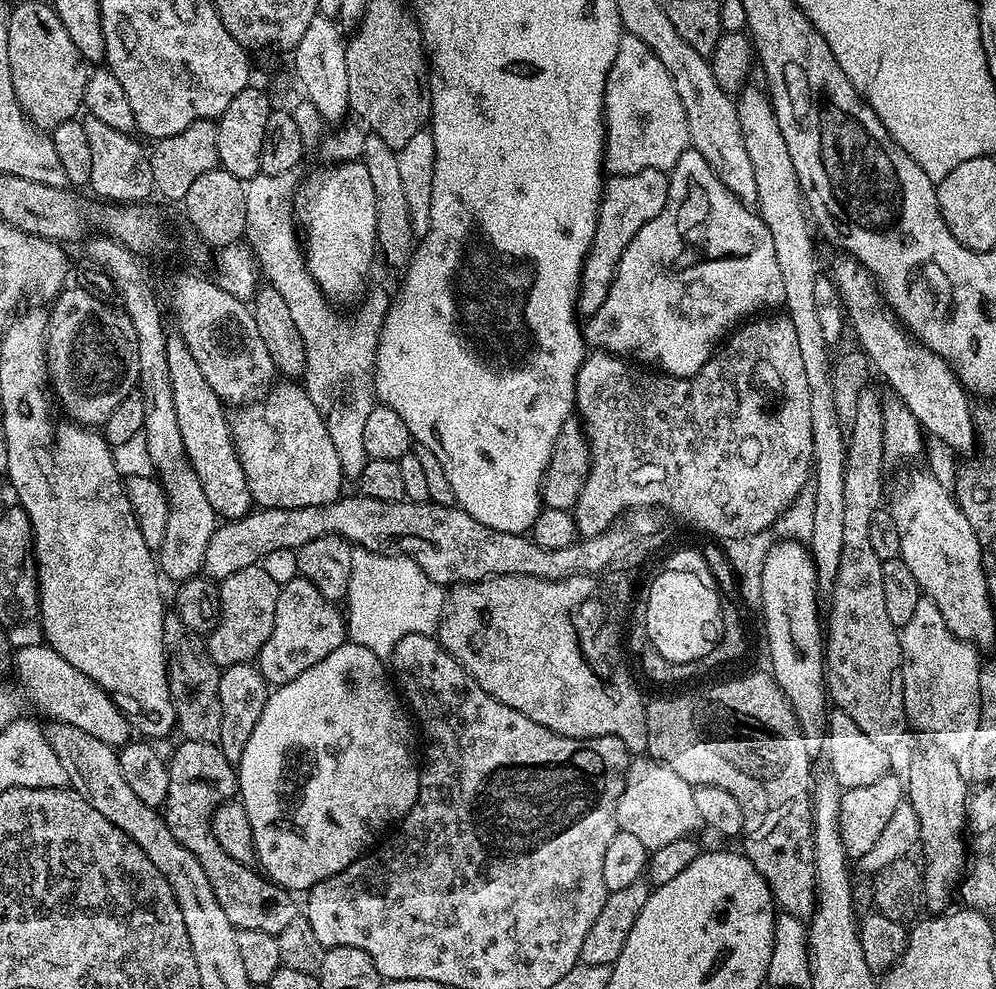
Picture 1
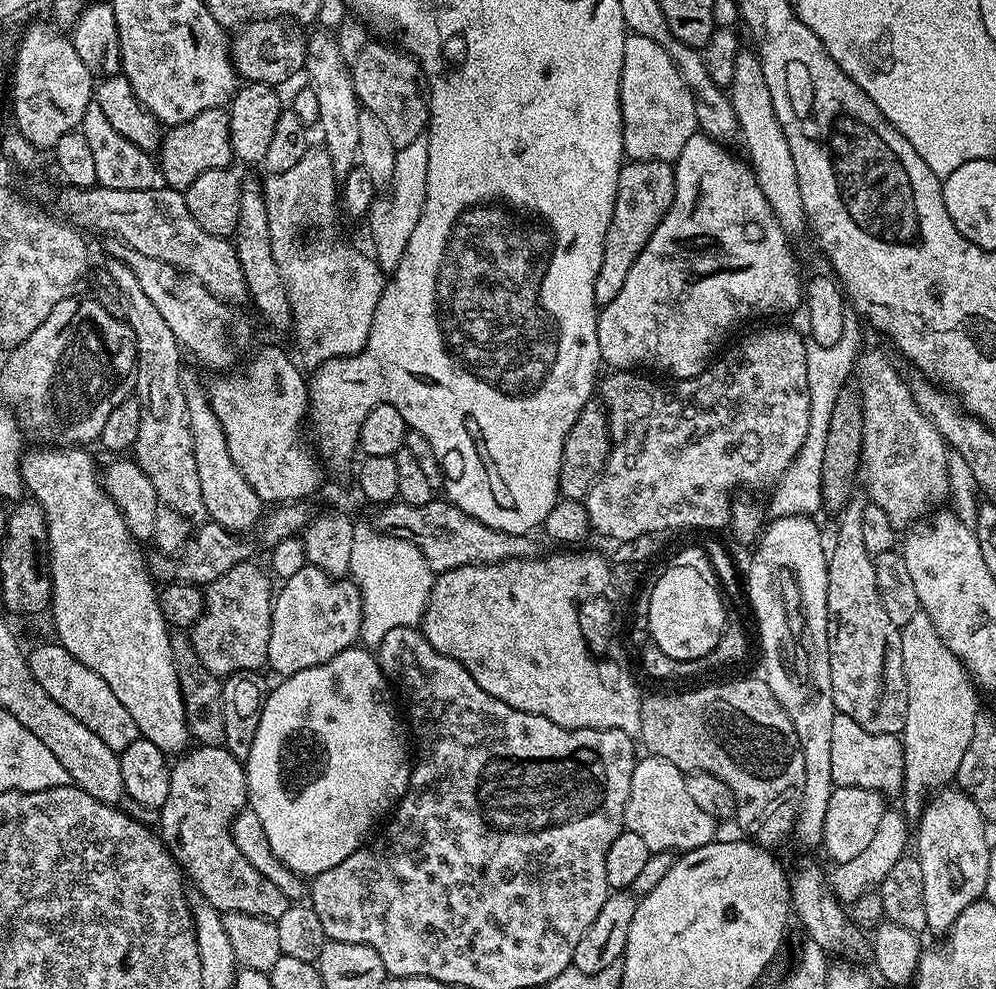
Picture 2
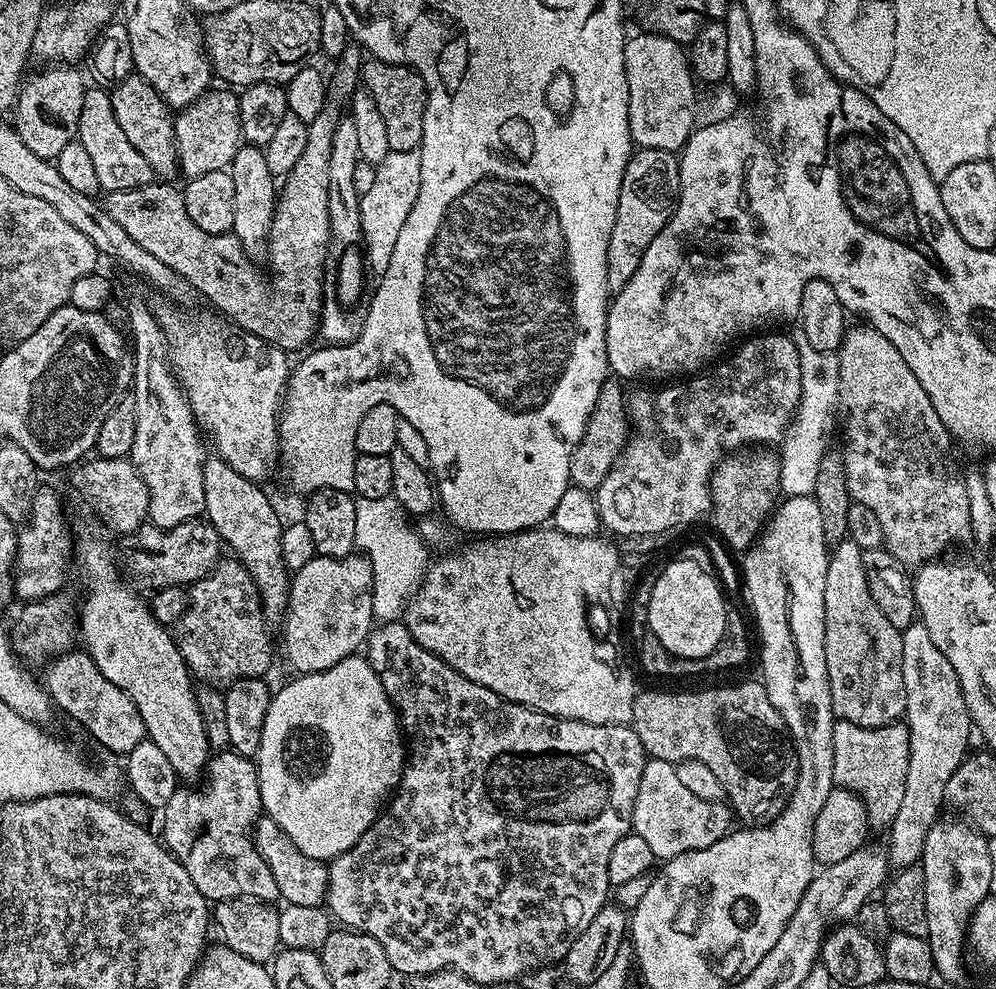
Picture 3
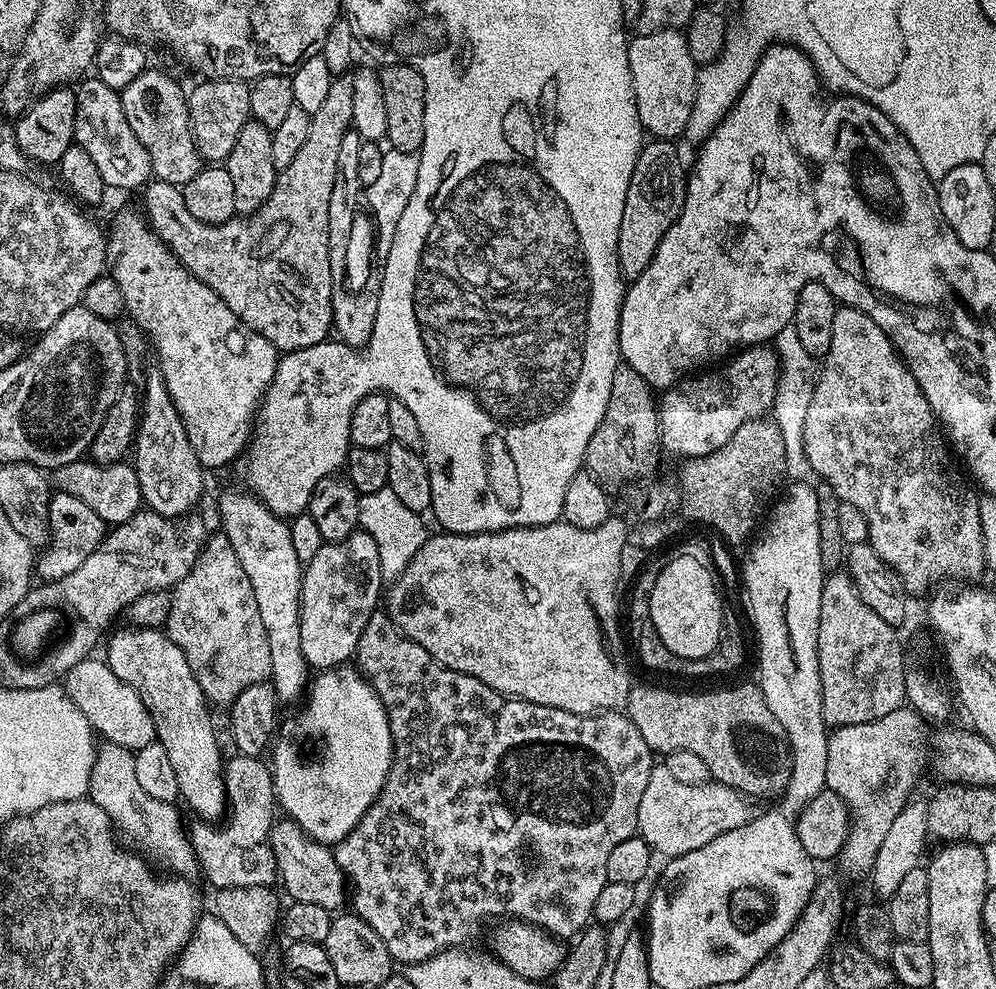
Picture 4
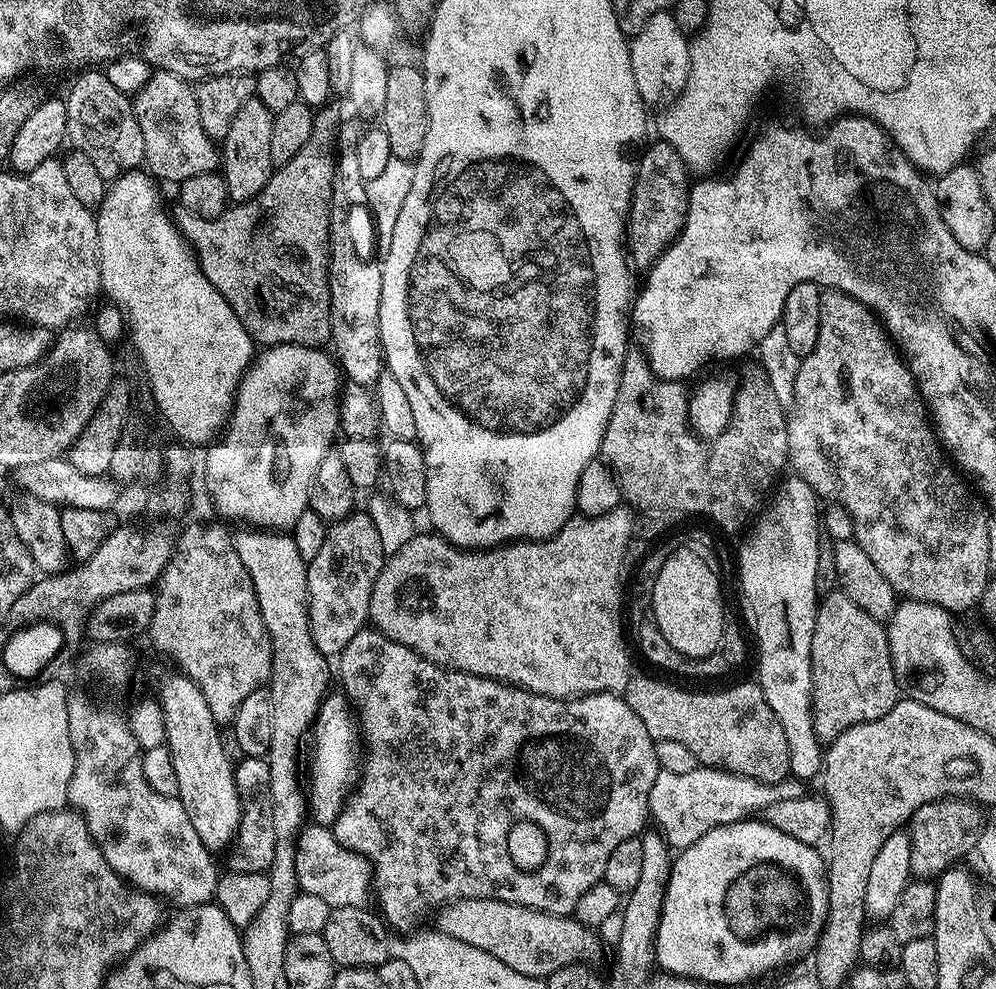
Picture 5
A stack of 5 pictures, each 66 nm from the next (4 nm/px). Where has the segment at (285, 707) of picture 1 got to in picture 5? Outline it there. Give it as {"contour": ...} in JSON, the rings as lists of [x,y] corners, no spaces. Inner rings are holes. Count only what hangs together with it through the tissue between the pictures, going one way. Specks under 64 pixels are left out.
{"contour":[[[329,694],[325,696],[324,701],[320,704],[320,715],[318,717],[318,729],[320,728],[320,749],[312,756],[312,765],[307,765],[306,768],[306,782],[308,778],[308,786],[306,785],[306,801],[310,809],[310,816],[315,823],[323,824],[325,826],[331,826],[336,823],[339,819],[341,812],[344,811],[346,807],[346,801],[349,799],[350,793],[353,791],[354,785],[352,783],[358,780],[358,774],[356,778],[356,728],[355,724],[358,724],[358,720],[352,717],[352,710],[354,710],[353,705],[350,703],[349,697],[344,694],[339,694],[340,696],[335,696],[335,694]]]}

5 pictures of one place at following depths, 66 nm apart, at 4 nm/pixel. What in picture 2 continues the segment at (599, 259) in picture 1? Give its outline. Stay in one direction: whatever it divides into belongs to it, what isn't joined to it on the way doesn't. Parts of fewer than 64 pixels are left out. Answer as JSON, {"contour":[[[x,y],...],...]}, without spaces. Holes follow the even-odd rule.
{"contour":[[[628,160],[621,167],[614,212],[610,218],[610,228],[606,230],[601,266],[594,278],[597,305],[603,306],[618,298],[618,290],[622,290],[622,285],[626,282],[630,266],[662,222],[666,210],[670,210],[670,202],[674,202],[675,177],[676,169],[667,160]]]}

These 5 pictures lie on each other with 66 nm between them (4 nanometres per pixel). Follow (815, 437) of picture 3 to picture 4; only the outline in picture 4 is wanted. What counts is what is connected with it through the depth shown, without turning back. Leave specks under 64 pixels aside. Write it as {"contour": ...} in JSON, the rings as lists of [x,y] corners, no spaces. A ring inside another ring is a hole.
{"contour":[[[787,328],[779,332],[774,341],[774,347],[780,357],[781,374],[776,387],[775,402],[773,404],[772,418],[779,426],[783,445],[786,446],[785,473],[796,482],[802,482],[811,477],[812,471],[809,460],[805,458],[804,430],[806,414],[809,413],[812,395],[809,386],[812,373],[813,359],[800,347],[798,334],[794,328]]]}

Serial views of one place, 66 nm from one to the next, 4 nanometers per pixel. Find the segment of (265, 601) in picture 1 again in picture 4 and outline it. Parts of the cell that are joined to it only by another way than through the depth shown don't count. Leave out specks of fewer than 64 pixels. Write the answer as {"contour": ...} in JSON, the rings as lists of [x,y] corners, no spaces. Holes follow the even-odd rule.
{"contour":[[[223,534],[209,535],[204,542],[204,549],[196,559],[196,565],[171,589],[172,605],[166,631],[170,642],[186,654],[186,662],[190,662],[190,670],[194,670],[194,678],[198,686],[202,686],[204,699],[212,706],[230,706],[246,686],[254,686],[258,682],[271,677],[270,645],[266,643],[266,626],[262,626],[262,614],[258,614],[258,602],[254,599],[254,586],[250,586],[250,578],[246,578],[246,570],[242,570],[242,562],[238,562],[238,554],[234,554],[234,546],[230,546]]]}

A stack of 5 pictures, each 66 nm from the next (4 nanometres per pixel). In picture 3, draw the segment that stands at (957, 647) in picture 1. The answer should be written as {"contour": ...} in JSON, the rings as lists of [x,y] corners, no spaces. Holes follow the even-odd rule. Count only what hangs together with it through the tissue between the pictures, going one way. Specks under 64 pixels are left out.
{"contour":[[[913,622],[901,631],[900,637],[902,682],[906,690],[903,719],[908,725],[910,754],[906,766],[906,791],[902,794],[902,802],[898,802],[898,814],[894,814],[894,822],[886,832],[888,863],[893,869],[905,868],[920,860],[926,846],[926,834],[941,815],[940,808],[945,807],[946,782],[950,782],[950,774],[954,774],[964,757],[969,755],[968,739],[974,736],[958,674],[954,674],[954,666],[950,666],[946,654],[934,646],[930,630],[922,623]]]}

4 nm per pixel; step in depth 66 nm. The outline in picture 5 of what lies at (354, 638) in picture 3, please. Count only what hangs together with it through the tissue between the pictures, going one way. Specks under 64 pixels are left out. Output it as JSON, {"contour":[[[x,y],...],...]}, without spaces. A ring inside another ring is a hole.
{"contour":[[[356,510],[345,520],[333,523],[326,534],[326,542],[322,542],[322,550],[307,561],[308,566],[308,621],[312,631],[313,644],[317,651],[329,658],[339,657],[340,651],[369,623],[370,594],[374,590],[374,582],[384,569],[386,553],[382,550],[382,538],[378,538],[378,530],[369,518],[367,511]]]}

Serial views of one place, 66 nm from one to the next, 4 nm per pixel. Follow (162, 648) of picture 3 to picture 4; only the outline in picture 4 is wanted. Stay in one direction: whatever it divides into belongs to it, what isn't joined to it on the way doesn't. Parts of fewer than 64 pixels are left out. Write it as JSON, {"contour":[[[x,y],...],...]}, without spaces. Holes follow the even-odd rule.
{"contour":[[[131,627],[120,628],[107,637],[106,662],[110,670],[142,698],[156,727],[158,743],[166,749],[178,778],[180,800],[188,803],[189,810],[200,816],[196,818],[201,821],[219,821],[228,807],[228,795],[224,789],[225,761],[215,742],[212,712],[202,694],[202,686],[198,686],[194,670],[190,670],[190,662],[186,662],[186,654],[170,642],[167,631]]]}

